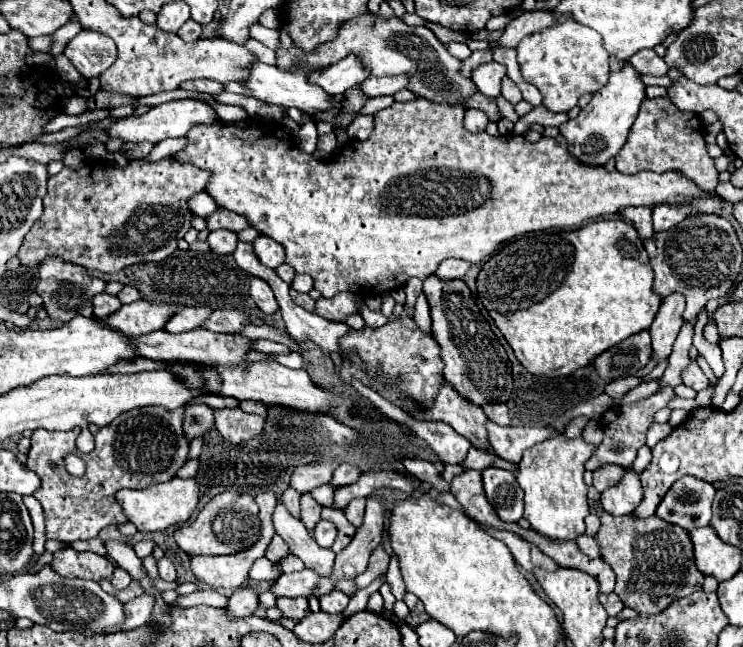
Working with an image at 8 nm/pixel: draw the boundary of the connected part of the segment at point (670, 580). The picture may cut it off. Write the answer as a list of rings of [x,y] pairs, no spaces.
[[[602,513],[602,527],[596,533],[602,559],[616,573],[616,595],[626,607],[640,611],[642,615],[654,615],[666,609],[674,599],[686,597],[702,589],[704,575],[694,563],[694,545],[690,533],[674,523],[652,517],[638,517],[636,513],[614,517]]]

